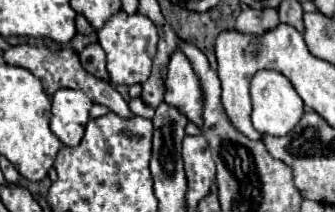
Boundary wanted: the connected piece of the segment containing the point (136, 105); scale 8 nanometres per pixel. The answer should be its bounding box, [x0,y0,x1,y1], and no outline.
[129,97,155,119]

